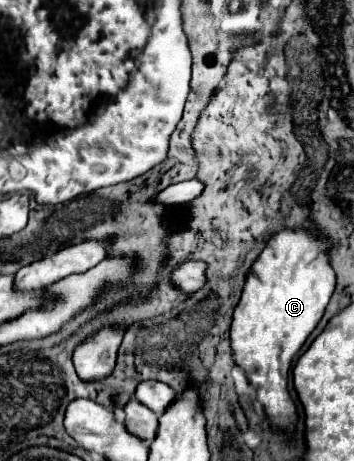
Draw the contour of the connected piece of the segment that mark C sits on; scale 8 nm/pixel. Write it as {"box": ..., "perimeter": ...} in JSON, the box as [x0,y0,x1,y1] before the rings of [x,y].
{"box":[230,229,336,431],"perimeter":[[[282,229],[274,233],[250,267],[240,303],[234,309],[230,329],[234,361],[258,389],[258,401],[264,405],[270,423],[282,431],[292,431],[296,423],[296,405],[288,393],[292,359],[320,323],[336,285],[326,253],[330,253],[330,241],[306,229]]]}

